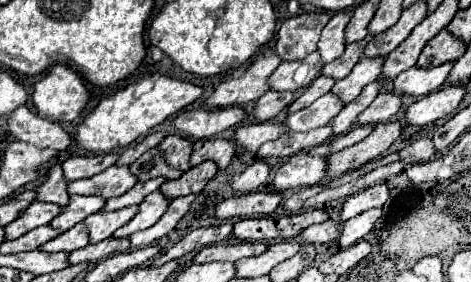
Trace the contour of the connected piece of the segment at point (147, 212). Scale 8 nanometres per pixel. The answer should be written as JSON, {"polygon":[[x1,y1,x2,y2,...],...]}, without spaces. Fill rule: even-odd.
{"polygon":[[153,192,151,196,147,196,147,200,143,200,137,216,131,222,127,222,123,228,119,228,119,232,115,232,115,238,127,238,139,230,149,228,165,214,169,204,171,204,169,198,165,198,161,192]]}

